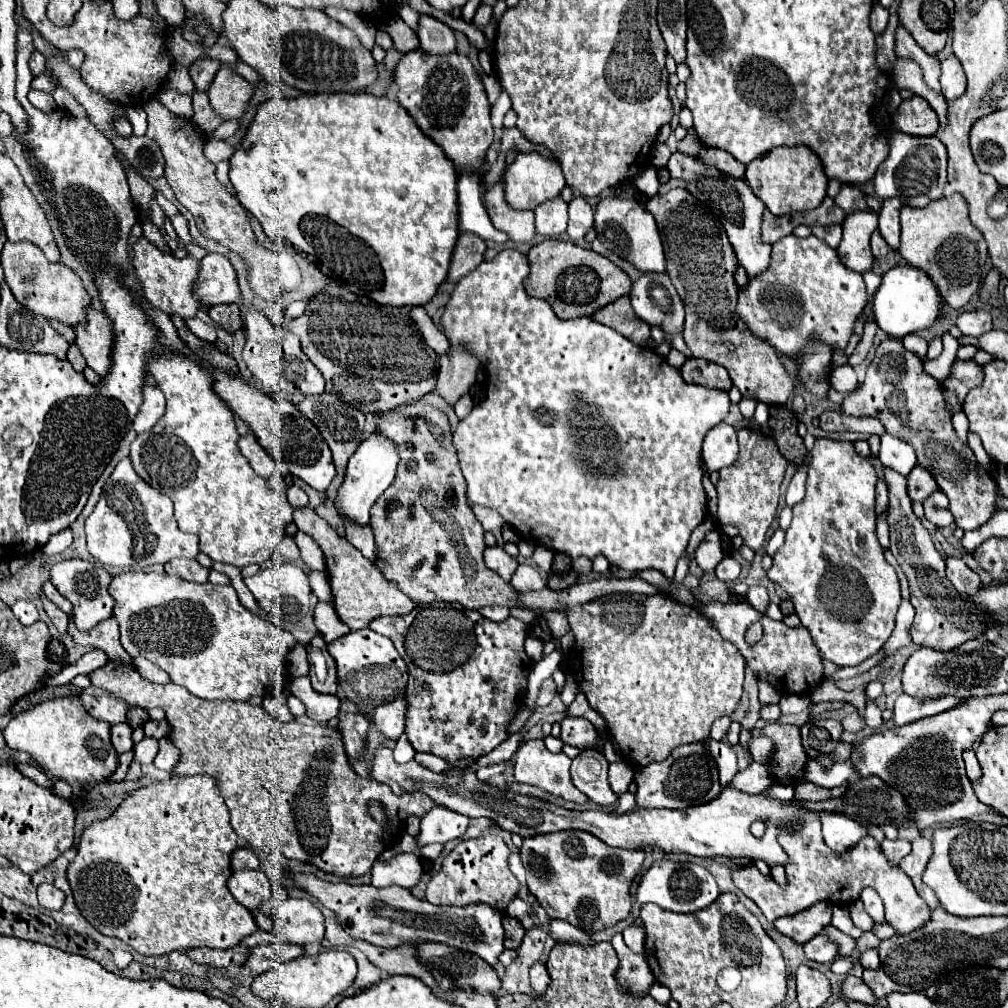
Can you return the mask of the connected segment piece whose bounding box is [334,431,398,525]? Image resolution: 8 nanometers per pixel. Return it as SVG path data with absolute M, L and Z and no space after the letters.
M372 431L366 441L360 443L358 451L350 457L346 479L336 493L334 505L342 511L348 519L356 521L358 525L366 525L370 521L370 507L372 503L386 491L386 487L394 481L398 467L398 445L392 439L386 439L380 431Z

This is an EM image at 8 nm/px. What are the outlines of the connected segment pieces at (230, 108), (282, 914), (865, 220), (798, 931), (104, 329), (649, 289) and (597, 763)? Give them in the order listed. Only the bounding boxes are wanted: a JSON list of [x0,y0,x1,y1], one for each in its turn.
[[206,65,254,121],[274,897,324,945],[838,209,878,271],[774,903,832,945],[74,307,114,377],[630,273,684,333],[572,749,618,805]]

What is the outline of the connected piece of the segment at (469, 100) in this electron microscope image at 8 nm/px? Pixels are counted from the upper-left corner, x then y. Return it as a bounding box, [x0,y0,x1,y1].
[394,51,492,175]

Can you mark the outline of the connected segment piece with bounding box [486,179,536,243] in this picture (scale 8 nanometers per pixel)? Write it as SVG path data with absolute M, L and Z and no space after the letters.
M502 179L492 187L486 189L486 209L496 229L508 235L514 243L530 243L536 235L534 229L534 213L532 211L516 211L504 199Z

